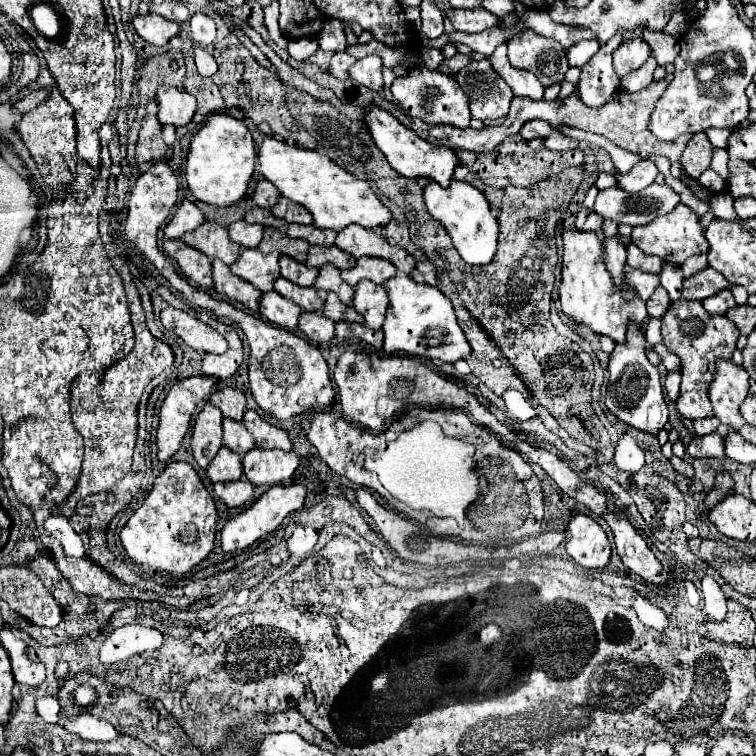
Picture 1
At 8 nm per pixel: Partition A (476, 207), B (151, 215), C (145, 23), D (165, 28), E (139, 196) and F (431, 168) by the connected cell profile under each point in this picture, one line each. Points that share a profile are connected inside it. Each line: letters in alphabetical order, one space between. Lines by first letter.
A
B E
C D
F

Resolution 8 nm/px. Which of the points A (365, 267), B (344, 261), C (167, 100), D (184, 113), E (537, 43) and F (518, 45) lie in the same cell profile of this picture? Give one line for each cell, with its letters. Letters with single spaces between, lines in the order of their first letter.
A
B
C D
E F

